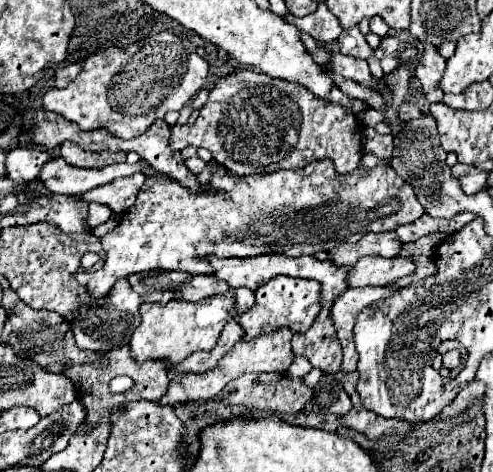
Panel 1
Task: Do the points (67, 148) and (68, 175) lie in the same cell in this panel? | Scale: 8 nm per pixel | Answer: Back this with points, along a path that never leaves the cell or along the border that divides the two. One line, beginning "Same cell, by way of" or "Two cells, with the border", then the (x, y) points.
Two cells, with the border (61, 157), (68, 164), (70, 164), (70, 166), (77, 166), (78, 168), (87, 169), (98, 169), (99, 167), (111, 166), (112, 164), (126, 162)

